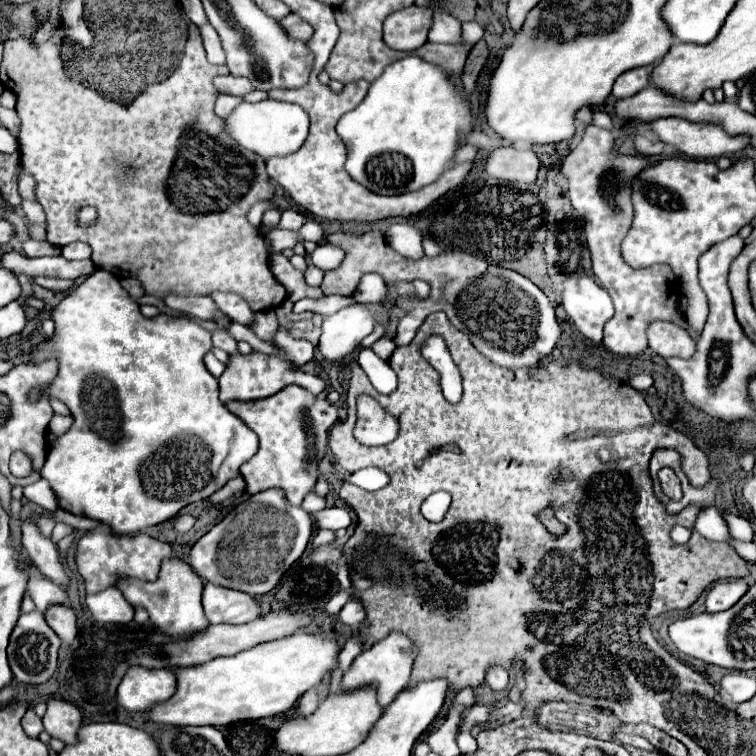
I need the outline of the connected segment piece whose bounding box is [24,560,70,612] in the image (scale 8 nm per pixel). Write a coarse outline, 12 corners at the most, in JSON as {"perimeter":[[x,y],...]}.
{"perimeter":[[26,560],[28,592],[36,610],[70,604],[68,594]]}

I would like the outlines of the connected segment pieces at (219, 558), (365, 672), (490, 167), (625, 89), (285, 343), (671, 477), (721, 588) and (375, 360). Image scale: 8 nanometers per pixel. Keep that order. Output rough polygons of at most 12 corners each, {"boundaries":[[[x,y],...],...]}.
{"boundaries":[[[282,490],[234,506],[192,546],[216,586],[276,588],[312,538]],[[390,632],[354,658],[342,688],[378,684],[388,706],[408,686],[418,648]],[[492,150],[492,178],[530,184],[540,162],[532,150]],[[648,66],[628,70],[614,84],[614,98],[630,98],[650,82]],[[280,328],[272,342],[300,367],[314,357],[310,340]],[[670,468],[660,470],[660,486],[668,498],[682,498],[680,480]],[[744,580],[716,582],[706,612],[732,608],[746,594]],[[370,348],[357,361],[378,392],[390,394],[396,372]]]}

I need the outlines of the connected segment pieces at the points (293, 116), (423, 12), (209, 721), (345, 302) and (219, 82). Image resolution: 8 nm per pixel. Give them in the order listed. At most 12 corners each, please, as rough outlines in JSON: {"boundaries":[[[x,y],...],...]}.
{"boundaries":[[[242,102],[224,128],[268,160],[294,154],[308,136],[298,104]],[[410,6],[384,22],[394,50],[426,44],[432,10]],[[296,632],[178,668],[170,726],[276,716],[338,666]],[[348,296],[302,298],[294,312],[318,312],[336,314],[354,304]],[[216,76],[214,86],[222,94],[244,96],[254,90],[250,80]]]}

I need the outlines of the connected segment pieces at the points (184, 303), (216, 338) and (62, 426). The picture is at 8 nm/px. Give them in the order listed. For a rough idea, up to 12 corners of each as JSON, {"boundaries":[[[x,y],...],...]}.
{"boundaries":[[[166,296],[166,306],[202,320],[216,316],[210,296]],[[226,330],[212,336],[212,348],[230,356],[240,354],[236,340]],[[54,414],[49,423],[50,432],[59,437],[71,425],[71,416]]]}

